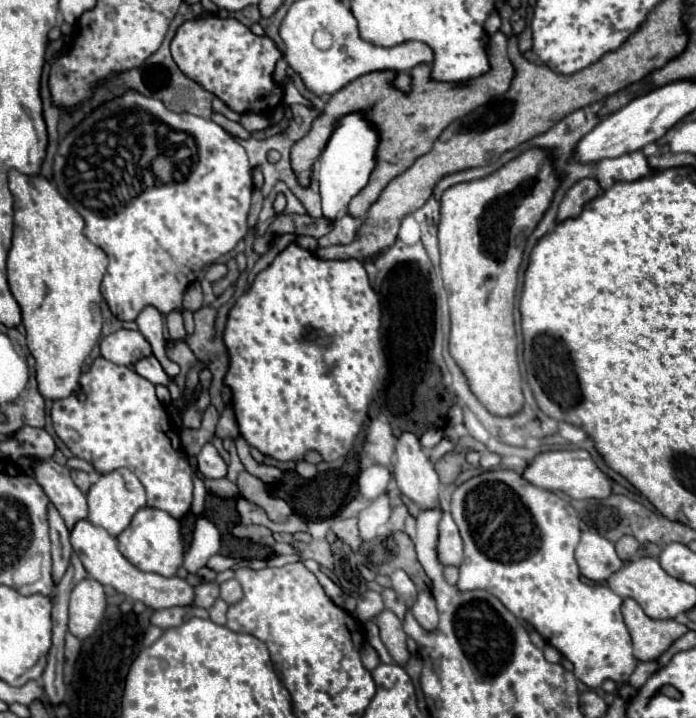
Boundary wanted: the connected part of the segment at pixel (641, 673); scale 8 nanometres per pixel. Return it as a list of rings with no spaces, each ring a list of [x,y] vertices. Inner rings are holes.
[[[657,659],[637,663],[637,667],[635,667],[633,675],[631,675],[631,687],[639,689],[641,685],[645,685],[645,681],[649,679],[649,675],[653,675],[653,671],[657,671]]]

